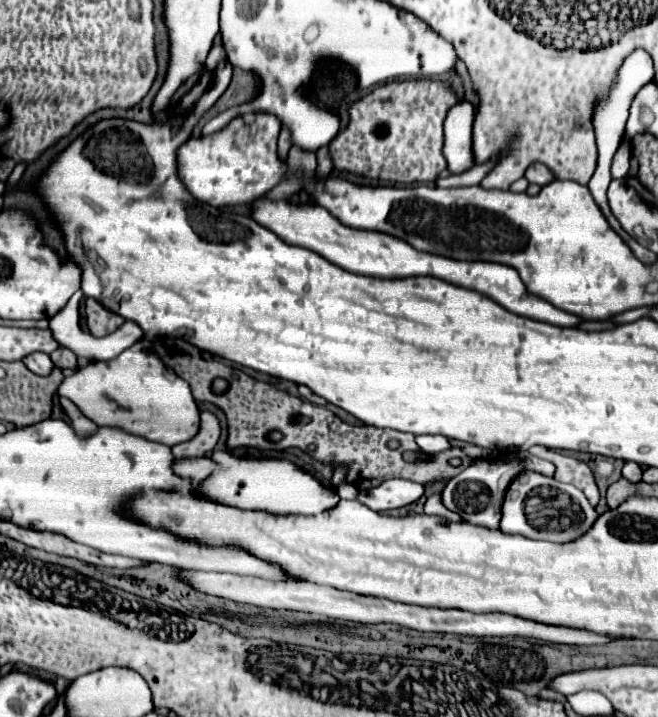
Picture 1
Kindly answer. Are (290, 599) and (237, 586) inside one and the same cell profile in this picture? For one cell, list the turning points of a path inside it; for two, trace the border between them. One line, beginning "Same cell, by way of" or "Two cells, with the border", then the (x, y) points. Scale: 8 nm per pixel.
Same cell, by way of (264, 593)

